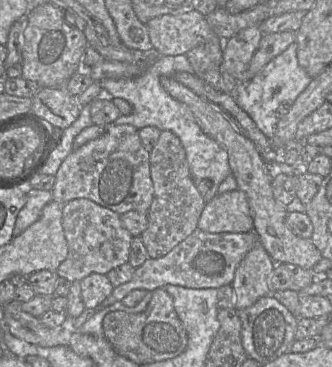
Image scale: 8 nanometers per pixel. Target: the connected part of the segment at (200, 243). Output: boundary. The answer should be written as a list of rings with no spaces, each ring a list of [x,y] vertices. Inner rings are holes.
[[[197,228],[163,257],[148,258],[141,266],[135,268],[131,280],[114,287],[111,295],[98,309],[122,301],[135,289],[152,292],[165,285],[193,289],[219,289],[222,286],[231,285],[240,262],[258,242],[259,239],[254,230],[246,233],[208,233]]]

